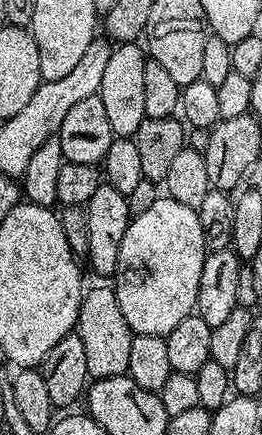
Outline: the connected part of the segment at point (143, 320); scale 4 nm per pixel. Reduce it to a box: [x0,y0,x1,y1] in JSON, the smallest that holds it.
[113,197,209,337]

